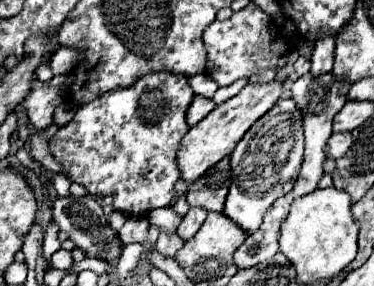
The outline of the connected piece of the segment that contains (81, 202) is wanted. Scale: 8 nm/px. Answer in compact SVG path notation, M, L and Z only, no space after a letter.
M55 197L51 199L51 221L59 227L59 231L69 233L69 239L75 243L77 249L81 249L87 257L97 257L107 263L117 263L123 251L123 243L119 235L113 231L113 227L107 223L105 213L95 197Z

